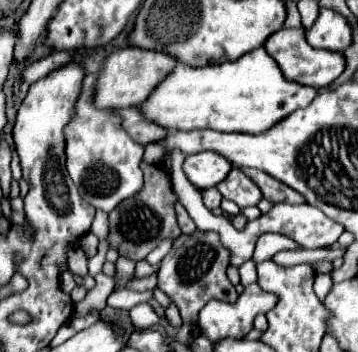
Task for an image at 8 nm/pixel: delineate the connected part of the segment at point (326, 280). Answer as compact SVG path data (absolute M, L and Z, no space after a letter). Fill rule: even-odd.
M318 275L316 281L314 281L314 291L316 291L316 295L318 295L320 301L326 299L326 295L328 295L330 289L332 289L332 279L330 279L330 275Z

